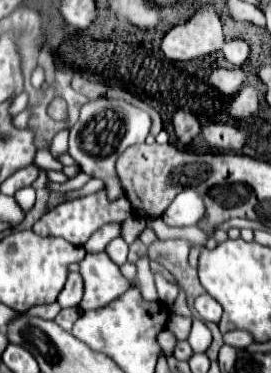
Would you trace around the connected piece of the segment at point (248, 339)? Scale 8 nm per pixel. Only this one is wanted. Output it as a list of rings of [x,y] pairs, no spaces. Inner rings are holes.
[[[237,329],[237,331],[231,331],[231,333],[225,333],[223,335],[223,341],[227,345],[233,345],[233,347],[247,347],[253,343],[253,335],[249,331],[243,331],[243,329]]]

